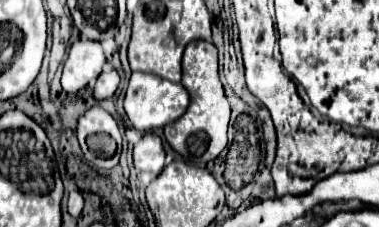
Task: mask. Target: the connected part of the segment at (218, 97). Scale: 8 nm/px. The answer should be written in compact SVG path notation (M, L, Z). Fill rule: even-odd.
M191 41L183 53L183 87L189 91L191 103L181 119L165 127L167 143L191 165L205 165L219 157L227 147L227 129L231 107L223 93L217 73L217 47L209 41Z

